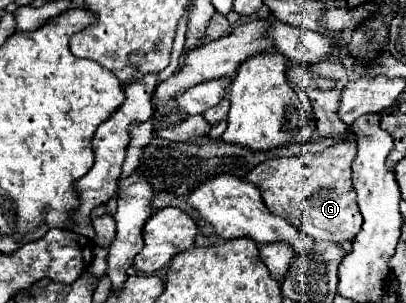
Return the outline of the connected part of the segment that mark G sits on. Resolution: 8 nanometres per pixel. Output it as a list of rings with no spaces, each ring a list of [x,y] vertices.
[[[340,142],[322,152],[306,152],[302,156],[272,158],[248,172],[246,182],[254,184],[266,208],[290,220],[298,230],[314,240],[344,242],[354,240],[362,228],[362,216],[356,204],[356,192],[350,180],[350,164],[356,156],[356,142]]]

